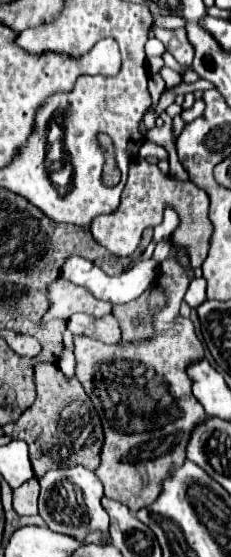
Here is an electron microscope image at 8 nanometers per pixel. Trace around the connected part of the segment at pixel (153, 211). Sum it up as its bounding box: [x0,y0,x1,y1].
[91,158,213,269]

